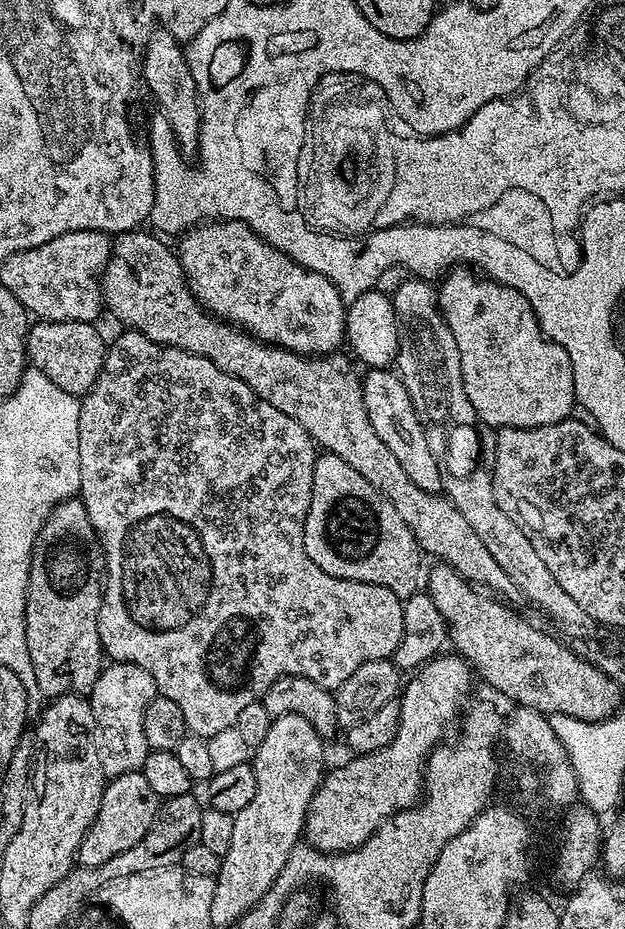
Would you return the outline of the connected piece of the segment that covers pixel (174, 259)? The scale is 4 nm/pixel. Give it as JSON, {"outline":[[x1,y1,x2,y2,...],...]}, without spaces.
{"outline":[[144,231,119,233,112,245,112,256,108,260,108,265,99,275,103,307,107,311,108,308,112,311,114,319,121,320,125,329,141,332,146,338,168,348,204,356,206,362,214,362,218,370,246,382,246,386,250,386,250,390,254,390,258,398,270,402,270,406,275,406,277,410,282,410,286,418,294,418,294,422,298,422,298,426,302,426,302,430,306,430,308,437,323,451,338,454,342,462,350,462,350,466,354,466,354,470,358,470,358,474,362,474,362,478,366,478,366,482,370,482,370,486,374,486,374,490,378,490,378,494,382,494,382,498,386,498,386,502,390,502,394,510,398,510,398,518,406,522,406,526,414,534,416,543,427,555,429,552,430,555,437,556,435,559,439,563,449,564,469,584,487,590,505,602,516,602,521,599,518,586,514,586,514,582,506,578,506,570,502,570,502,566,494,562,494,554,486,550,486,546,478,539,478,534,474,534,470,522,466,522,466,518,458,514,458,510,447,495,418,490,418,486,410,482,406,470,402,470,398,458,394,458,394,454,390,454,389,448,383,444,382,438,378,438,374,426,370,426,370,414,366,414,361,373,359,371,356,373,357,365,347,355,299,356,297,352,265,344,263,340,248,335,247,331,225,324,223,320,204,309,196,295,189,290,179,255,173,249,171,252,159,235]]}

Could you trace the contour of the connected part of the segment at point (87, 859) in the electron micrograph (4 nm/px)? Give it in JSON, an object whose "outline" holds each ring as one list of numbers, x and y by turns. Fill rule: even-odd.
{"outline":[[143,771,113,776,104,785,102,802,98,806,98,814,86,830,86,834,80,843,80,849,76,851,76,864,81,868,93,868,110,862,110,858,118,858,130,846,142,842,146,830,154,822,158,814,162,797,154,794,154,789,146,782]]}

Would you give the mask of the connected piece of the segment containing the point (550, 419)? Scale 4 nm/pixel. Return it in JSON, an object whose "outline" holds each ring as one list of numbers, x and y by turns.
{"outline":[[457,266,451,269,439,281,438,295,440,298,440,314,450,326,450,330,454,334,454,342,458,342,460,365,462,366,462,382,466,386,466,398,470,398,470,406,474,406,476,419,481,425,489,424,492,430,502,428,537,428,538,426,550,426,554,422,562,422,573,415,572,408,575,409,577,403,576,391,574,390,574,366,570,362,570,354,566,354,566,350,562,350,562,346,558,346,553,340,548,339,544,335,544,331,540,329,538,318,534,314,530,302,526,302,524,295,513,288,507,288,505,284,496,283,495,280,481,278,468,266]]}

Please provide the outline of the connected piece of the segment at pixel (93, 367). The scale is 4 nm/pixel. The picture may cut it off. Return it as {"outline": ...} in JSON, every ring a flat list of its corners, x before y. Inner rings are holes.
{"outline":[[42,320,28,329,28,363,37,368,54,386,62,386,74,397,82,398,94,386,98,374,104,368,106,340,100,337,95,323,54,322]]}

